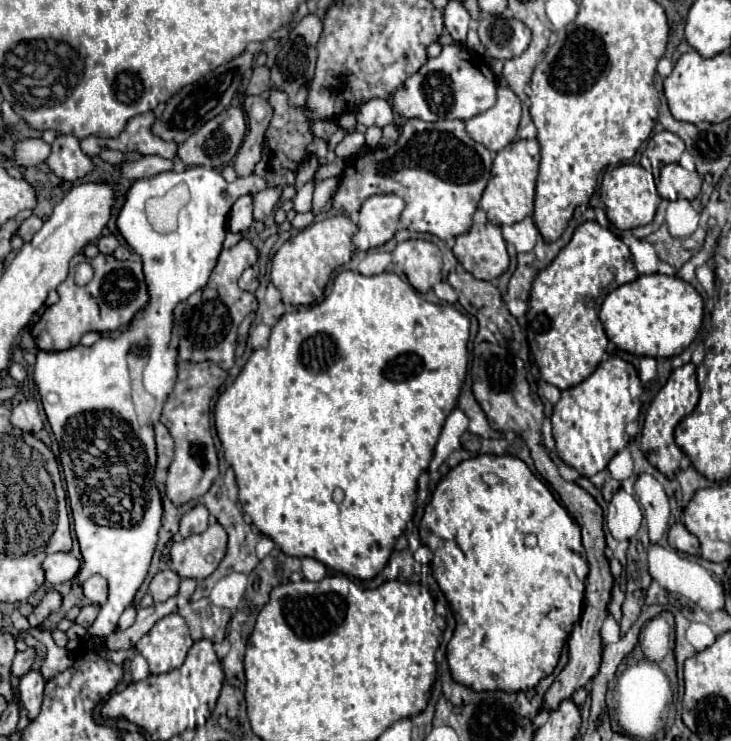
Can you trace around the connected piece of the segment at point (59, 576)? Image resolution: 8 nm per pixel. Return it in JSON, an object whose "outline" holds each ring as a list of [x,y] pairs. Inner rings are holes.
{"outline":[[[70,552],[48,554],[42,562],[42,570],[46,574],[48,584],[62,584],[66,580],[72,580],[78,568],[80,568],[80,562]]]}

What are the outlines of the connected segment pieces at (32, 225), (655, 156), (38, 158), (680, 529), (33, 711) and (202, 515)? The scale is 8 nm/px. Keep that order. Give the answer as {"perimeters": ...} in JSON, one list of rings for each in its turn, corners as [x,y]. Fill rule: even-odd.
{"perimeters":[[[[30,216],[30,218],[24,220],[24,224],[18,228],[18,234],[22,236],[24,242],[30,242],[32,236],[40,230],[40,226],[42,226],[42,220],[40,220],[38,216]]],[[[656,132],[646,148],[646,156],[652,166],[666,166],[678,162],[684,152],[684,142],[672,132]]],[[[42,138],[38,140],[22,140],[14,148],[14,160],[16,164],[28,168],[44,162],[50,156],[50,144],[46,144]]],[[[674,524],[670,530],[668,530],[668,544],[678,550],[678,552],[684,552],[684,554],[690,554],[690,556],[696,556],[698,550],[700,550],[700,542],[696,536],[692,536],[686,526],[682,524]]],[[[28,672],[22,680],[20,680],[20,696],[24,702],[24,708],[28,712],[28,720],[32,722],[32,718],[36,718],[36,714],[40,712],[42,706],[42,694],[44,694],[44,678],[40,672]]],[[[196,504],[192,510],[188,510],[182,518],[180,518],[180,534],[192,536],[192,534],[200,534],[208,528],[208,520],[210,520],[210,512],[206,506]]]]}

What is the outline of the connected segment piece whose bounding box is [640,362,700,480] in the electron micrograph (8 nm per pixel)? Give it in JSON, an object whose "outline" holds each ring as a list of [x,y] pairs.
{"outline":[[[692,362],[672,370],[668,382],[662,386],[662,390],[656,394],[656,398],[652,400],[646,416],[644,416],[644,430],[642,430],[642,438],[640,438],[640,450],[644,452],[644,456],[648,458],[648,462],[658,468],[666,478],[674,478],[680,458],[684,456],[682,450],[676,446],[674,442],[674,428],[678,426],[678,422],[688,416],[696,404],[698,404],[698,384],[696,384],[696,366]]]}

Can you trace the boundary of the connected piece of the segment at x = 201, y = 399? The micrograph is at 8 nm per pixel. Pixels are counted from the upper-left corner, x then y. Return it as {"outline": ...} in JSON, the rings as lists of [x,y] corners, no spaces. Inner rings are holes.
{"outline":[[[178,360],[178,380],[174,392],[168,396],[160,422],[170,430],[176,440],[174,460],[168,468],[166,478],[166,494],[174,504],[184,504],[188,500],[196,500],[208,492],[218,470],[218,454],[214,448],[214,438],[210,432],[210,402],[216,390],[214,378],[220,378],[220,386],[226,382],[226,370],[216,366],[214,362],[184,362]]]}

